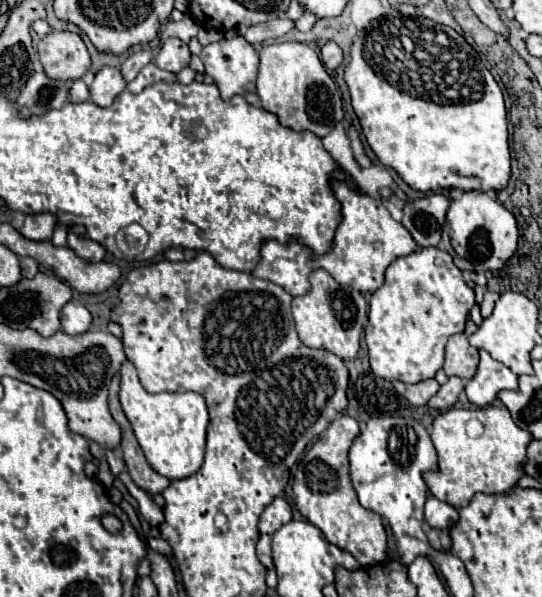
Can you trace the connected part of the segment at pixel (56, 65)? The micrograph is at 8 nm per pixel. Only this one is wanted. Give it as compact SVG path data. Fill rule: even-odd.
M51 32L39 46L43 70L53 80L79 80L91 66L89 52L79 34L73 32Z

